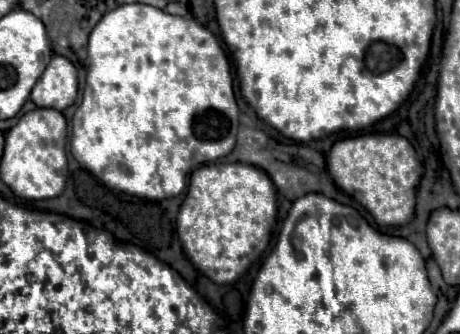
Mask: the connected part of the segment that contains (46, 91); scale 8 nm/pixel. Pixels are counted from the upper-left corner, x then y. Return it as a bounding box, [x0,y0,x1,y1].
[30,56,78,110]

